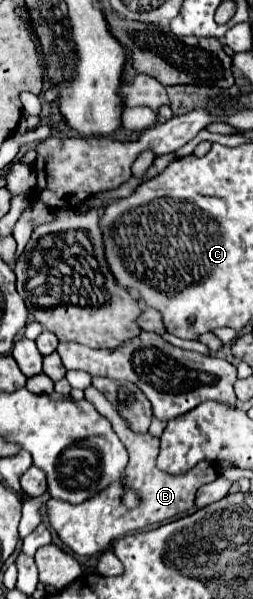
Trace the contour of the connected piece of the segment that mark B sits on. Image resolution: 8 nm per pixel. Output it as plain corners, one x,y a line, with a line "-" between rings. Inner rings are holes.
88,388
86,390
86,400
92,402
96,406
96,410
110,420
110,424
114,426
116,434
120,436
122,444
128,450
128,464
124,468
124,482
122,484
110,484
110,488
104,488
98,496
92,496
90,500
84,500
82,504
66,504
62,500
54,500
50,498
46,504
48,510
48,520
52,524
52,528
58,532
60,540
70,546
78,556
96,556
100,552
104,552
114,540
122,538
124,534
142,530
146,526
156,526
156,524
166,524
168,520
178,518
180,514
188,514
196,508
194,500
196,500
196,490
212,480
216,480
218,476
218,468
212,460
204,460
198,462
192,470
188,470
186,474
168,474
164,470
160,470
156,466
156,456
158,456
158,448
160,448
160,438
146,434
136,434
126,420
122,420
118,416
118,412
112,408
112,404
106,400
106,396
102,396
102,392
98,392
96,388
-
124,488
130,488
134,492
138,492
140,504
138,508
126,508
122,504
122,496
124,496

